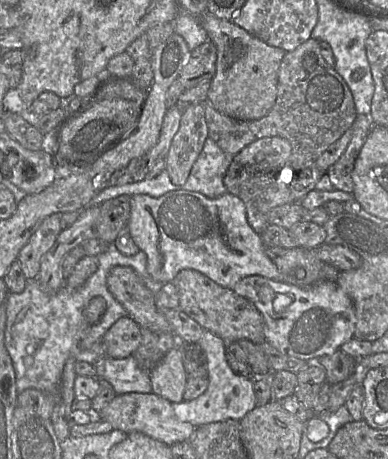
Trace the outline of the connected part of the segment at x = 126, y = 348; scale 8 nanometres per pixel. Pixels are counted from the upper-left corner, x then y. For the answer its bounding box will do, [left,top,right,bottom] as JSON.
[103,315,141,359]

